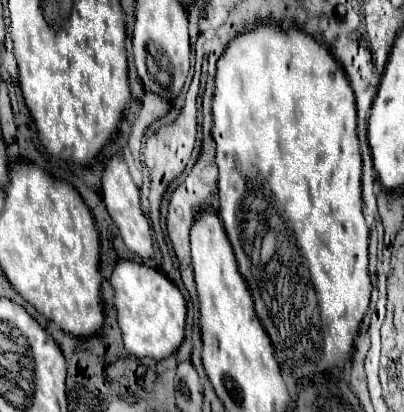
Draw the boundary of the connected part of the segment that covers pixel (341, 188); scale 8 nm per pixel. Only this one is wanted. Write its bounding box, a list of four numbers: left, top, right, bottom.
[212,25,370,381]

